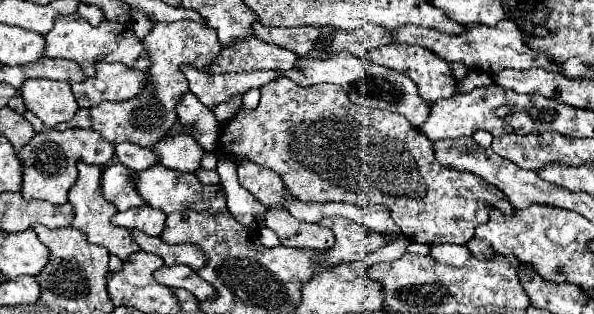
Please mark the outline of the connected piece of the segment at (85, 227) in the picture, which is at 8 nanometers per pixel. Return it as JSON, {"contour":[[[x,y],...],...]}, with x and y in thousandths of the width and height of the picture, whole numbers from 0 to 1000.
{"contour":[[[133,519],[133,570],[116,608],[116,646],[126,666],[123,723],[133,729],[133,736],[143,736],[150,774],[180,787],[184,806],[197,812],[204,831],[214,831],[221,806],[234,799],[234,780],[224,774],[217,729],[187,717],[187,685],[197,678],[197,659],[190,646],[177,640],[173,621],[170,621],[170,538],[167,532],[157,532],[157,525],[146,525],[146,519]]]}

